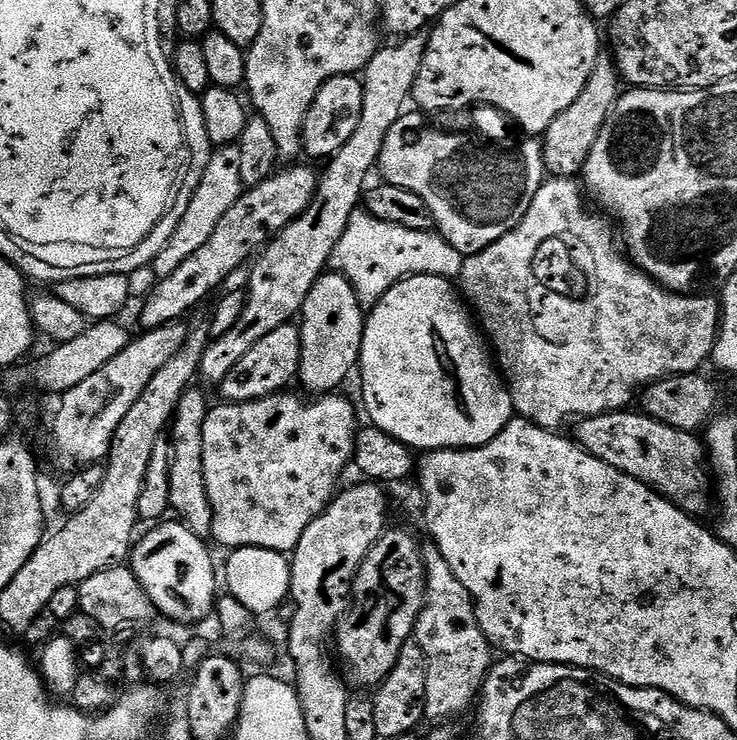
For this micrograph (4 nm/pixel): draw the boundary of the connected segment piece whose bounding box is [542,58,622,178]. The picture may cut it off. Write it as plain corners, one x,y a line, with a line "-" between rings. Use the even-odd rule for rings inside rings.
600,59
582,94
578,94
574,101
574,106
570,106
570,110
562,110
562,114
558,114
558,118
550,122
548,131
543,133
544,167
553,177
576,178
583,173
584,164
590,158
590,152
594,150
594,144
602,134
602,126
610,118
621,95
620,71
611,59

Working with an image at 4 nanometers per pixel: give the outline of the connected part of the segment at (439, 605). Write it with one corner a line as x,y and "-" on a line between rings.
428,542
424,550
424,608
416,619
414,639
422,646
422,654
426,654
426,698
424,699
424,714
432,722
448,722
451,716
460,716
473,707
479,697
484,679
494,663
494,649
489,644
486,634
476,617
476,602
472,599
470,590
458,582
454,570
450,570
450,562
442,558
436,545

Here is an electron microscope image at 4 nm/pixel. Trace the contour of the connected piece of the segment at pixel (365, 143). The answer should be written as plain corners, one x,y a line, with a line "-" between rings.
417,34
392,43
396,44
381,46
365,66
362,73
362,119
358,122
358,130
354,130
350,142
346,142
346,146
342,146
342,150
338,150
323,165
324,172
322,168
310,206
288,227
277,232
255,257
242,314
238,322
226,330
226,334
215,337
209,343
200,363
198,376
201,381
204,379
212,386
219,386
222,378
226,378
226,374
234,370
234,365
253,346
258,346
270,330
278,330
278,326
295,321
301,315
310,290
325,275
334,246
338,246
338,238
342,238
352,215
361,207
369,183
368,175
380,163
386,134
390,134
390,126
405,115
404,103
412,100
414,82
418,78
418,70
422,70
428,37

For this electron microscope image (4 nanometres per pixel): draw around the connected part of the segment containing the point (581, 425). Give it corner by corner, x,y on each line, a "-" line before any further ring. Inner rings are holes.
632,411
583,417
575,425
576,443
614,470
622,470
622,474
630,474
630,478
653,488
660,496
667,496
668,501
683,512
697,514
706,511
710,472
706,467
706,448
701,437
681,428
666,426
650,415

